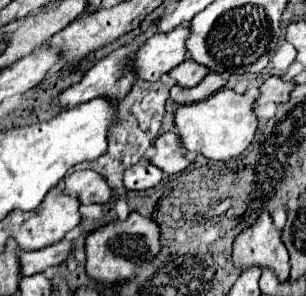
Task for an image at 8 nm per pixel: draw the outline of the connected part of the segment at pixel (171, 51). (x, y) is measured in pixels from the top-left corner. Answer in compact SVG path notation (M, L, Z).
M177 27L169 33L155 33L133 55L133 73L137 79L153 83L163 73L185 61L185 39L189 27Z

